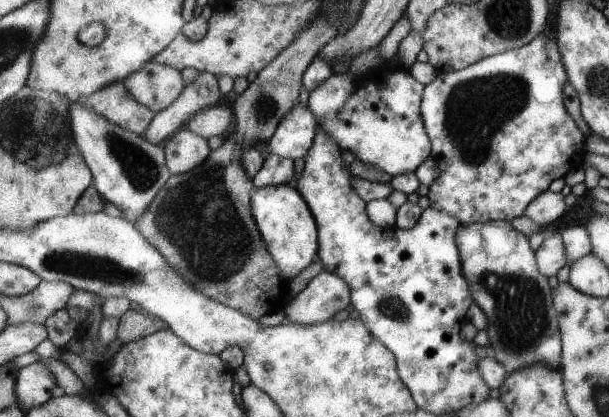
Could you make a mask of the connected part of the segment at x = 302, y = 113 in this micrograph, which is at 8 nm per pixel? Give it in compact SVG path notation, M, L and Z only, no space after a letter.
M297 102L277 125L272 138L267 141L271 153L291 160L304 158L311 147L316 125L317 121L308 107Z

